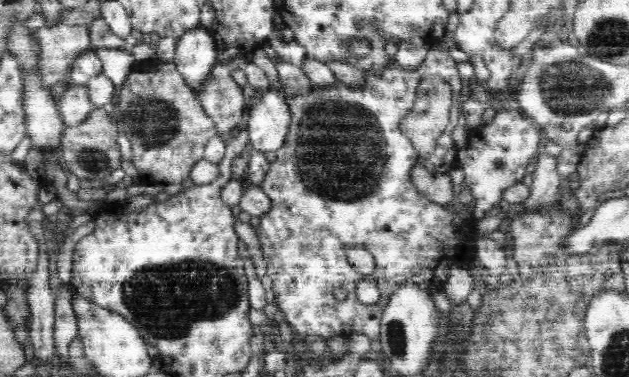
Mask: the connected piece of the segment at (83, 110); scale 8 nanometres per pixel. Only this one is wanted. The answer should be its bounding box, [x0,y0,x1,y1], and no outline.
[58,83,95,127]

